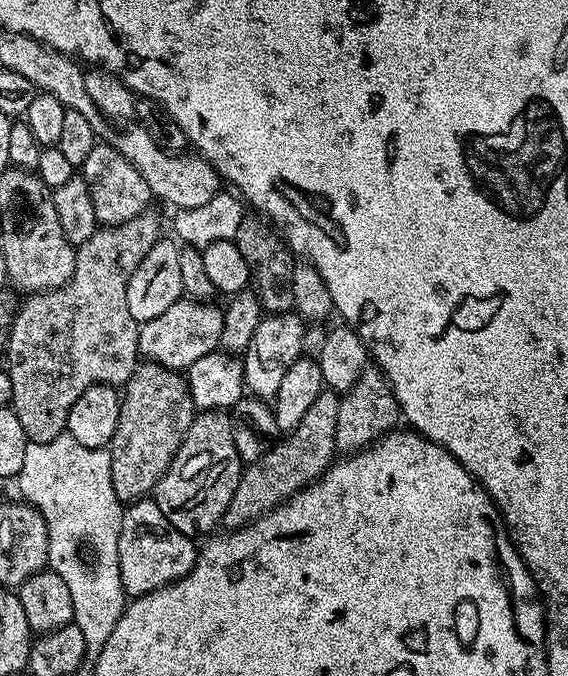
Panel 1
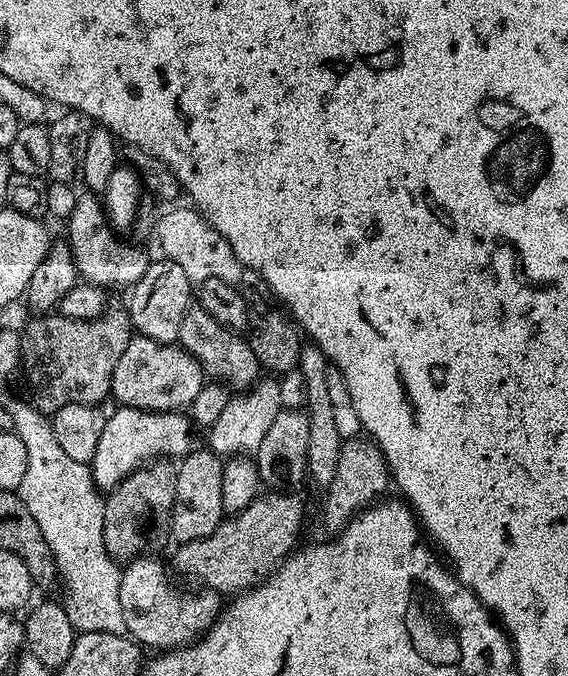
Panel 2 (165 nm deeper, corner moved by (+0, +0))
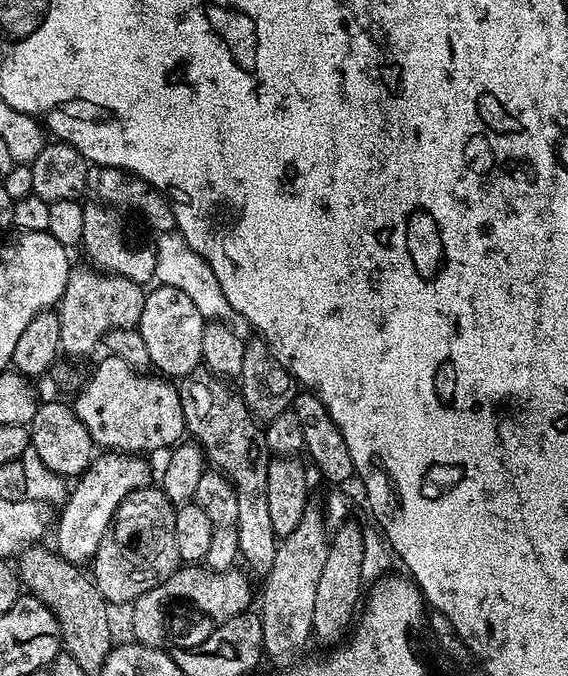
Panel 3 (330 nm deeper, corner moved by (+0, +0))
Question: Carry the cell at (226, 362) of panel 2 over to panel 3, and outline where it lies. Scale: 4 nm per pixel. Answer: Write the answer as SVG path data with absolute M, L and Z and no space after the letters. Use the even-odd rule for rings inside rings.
M197 370L179 381L180 401L187 435L204 451L204 459L232 483L238 498L235 522L243 567L253 577L262 578L274 566L278 537L270 519L266 495L266 474L270 451L265 429L252 417L239 391L227 379Z

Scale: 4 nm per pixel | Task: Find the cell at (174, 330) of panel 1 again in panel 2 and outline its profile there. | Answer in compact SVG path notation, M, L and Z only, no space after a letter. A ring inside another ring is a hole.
M139 334L122 350L114 368L111 399L125 408L141 408L147 412L178 412L191 409L198 390L206 383L203 368L179 343L159 344Z

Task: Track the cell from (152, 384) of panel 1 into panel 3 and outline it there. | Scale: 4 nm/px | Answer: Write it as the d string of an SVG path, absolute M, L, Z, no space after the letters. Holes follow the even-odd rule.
M149 486L131 492L116 511L104 540L98 542L96 555L90 561L93 583L104 595L109 605L131 605L146 590L154 590L170 574L181 567L178 538L174 538L177 505L166 498L163 487Z

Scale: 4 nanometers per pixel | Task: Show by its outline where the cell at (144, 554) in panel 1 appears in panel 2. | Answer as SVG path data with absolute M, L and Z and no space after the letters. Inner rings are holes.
M145 554L137 556L129 561L120 574L120 597L122 598L122 614L126 618L126 633L131 636L137 644L156 648L152 650L171 650L191 646L216 623L217 616L222 611L222 604L217 593L204 590L201 596L195 596L192 592L179 592L172 585L168 577L168 568L160 560L155 560L155 555Z

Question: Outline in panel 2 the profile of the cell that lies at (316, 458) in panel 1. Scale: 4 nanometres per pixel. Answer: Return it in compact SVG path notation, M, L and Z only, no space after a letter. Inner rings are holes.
M292 490L261 494L254 502L250 502L250 506L246 506L246 510L221 520L214 534L206 534L206 538L180 544L176 552L177 566L192 576L204 576L208 583L205 585L217 594L239 594L245 588L255 588L256 585L263 584L275 572L277 563L297 547L296 539L304 528L304 500L296 495L300 494Z

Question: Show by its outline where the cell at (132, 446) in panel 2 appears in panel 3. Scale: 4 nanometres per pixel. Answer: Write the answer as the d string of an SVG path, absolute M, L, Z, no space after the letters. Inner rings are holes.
M108 450L100 455L93 459L89 468L75 481L76 489L67 493L59 509L60 521L56 520L54 524L55 551L62 559L77 565L91 561L96 555L98 542L104 540L104 535L112 527L112 520L122 501L134 490L149 487L153 483L152 472L143 455L121 454L115 450Z

